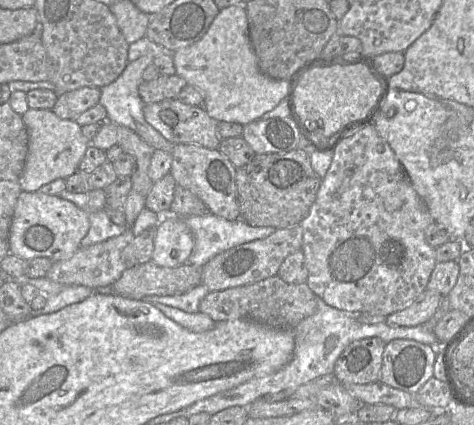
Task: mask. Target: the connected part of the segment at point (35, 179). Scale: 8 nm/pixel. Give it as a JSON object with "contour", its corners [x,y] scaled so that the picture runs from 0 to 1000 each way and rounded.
{"contour":[[[65,256],[46,268],[59,313],[59,360],[51,398],[36,424],[46,447],[74,452],[91,435],[122,421],[139,421],[165,402],[167,386],[190,341],[190,329],[171,308],[171,296],[158,282],[124,278],[108,256]]]}

